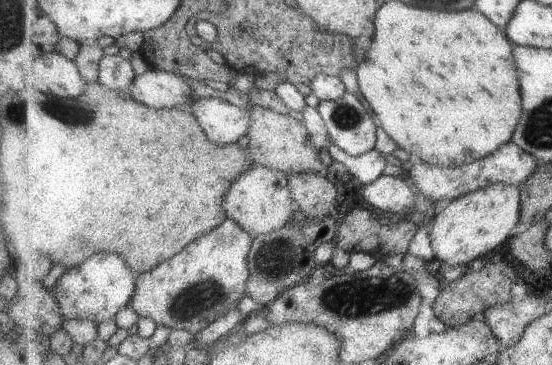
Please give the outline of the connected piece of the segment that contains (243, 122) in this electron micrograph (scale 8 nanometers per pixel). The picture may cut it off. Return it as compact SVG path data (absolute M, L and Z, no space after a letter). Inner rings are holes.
M198 97L191 104L208 138L217 145L234 144L247 136L251 127L251 107L238 107L213 97Z

